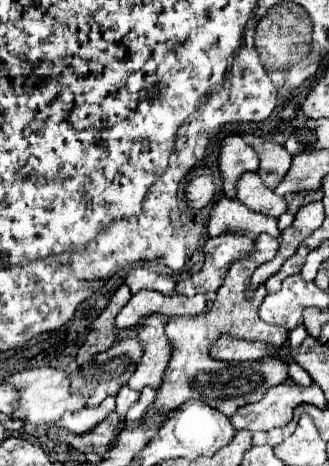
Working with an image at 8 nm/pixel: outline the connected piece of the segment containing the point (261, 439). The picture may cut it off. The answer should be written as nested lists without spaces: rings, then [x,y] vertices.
[[[295,410],[293,420],[287,426],[273,428],[273,430],[267,430],[267,432],[253,432],[253,446],[259,446],[259,444],[277,446],[277,444],[281,444],[289,436],[289,432],[295,430],[295,424],[297,424],[297,410]]]

